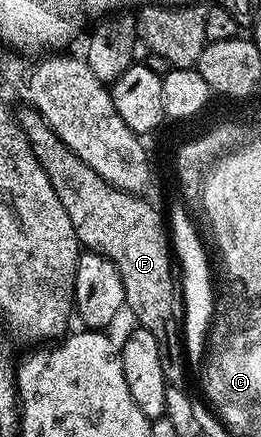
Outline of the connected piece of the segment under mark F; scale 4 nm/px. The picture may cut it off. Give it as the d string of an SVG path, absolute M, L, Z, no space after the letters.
M24 106L22 108L23 112L20 110L18 112L17 118L19 120L19 124L21 125L21 129L25 133L25 137L29 137L29 145L33 149L33 153L37 157L37 161L41 161L41 169L45 169L45 173L49 177L49 185L53 185L53 193L57 193L58 199L61 201L61 205L65 205L65 213L69 213L69 221L73 221L73 229L77 233L77 237L79 238L80 244L86 250L89 251L98 251L100 255L104 255L105 257L109 257L113 261L113 265L117 265L117 269L121 273L121 285L125 285L125 307L129 312L132 311L135 314L135 323L140 327L144 327L145 329L149 329L149 333L153 333L153 337L157 337L157 345L161 349L161 369L165 369L165 377L167 378L168 384L171 385L179 385L184 381L183 379L183 363L185 364L185 352L184 352L184 335L182 330L177 329L177 323L175 327L175 309L177 313L177 279L174 275L171 276L171 263L173 264L173 248L171 243L169 242L169 231L165 226L164 216L161 214L159 216L159 211L154 207L151 203L146 203L145 198L136 197L134 194L125 191L119 191L113 185L109 183L107 180L103 180L97 173L93 171L77 155L77 153L73 152L69 149L68 145L65 145L63 141L61 141L60 137L49 127L49 125L45 121L45 117L41 115L39 111L36 111L31 106Z

